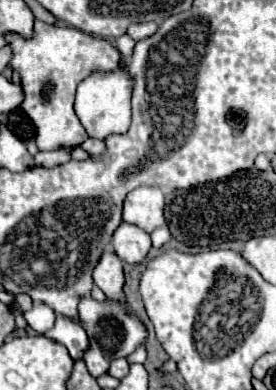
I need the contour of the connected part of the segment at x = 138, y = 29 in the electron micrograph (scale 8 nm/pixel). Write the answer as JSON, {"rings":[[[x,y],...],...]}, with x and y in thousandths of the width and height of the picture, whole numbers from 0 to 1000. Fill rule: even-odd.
{"rings":[[[540,54],[540,59],[482,59],[467,74],[460,74],[460,90],[475,90],[489,105],[511,105],[525,95],[547,95],[562,79],[569,79],[569,59]]]}

